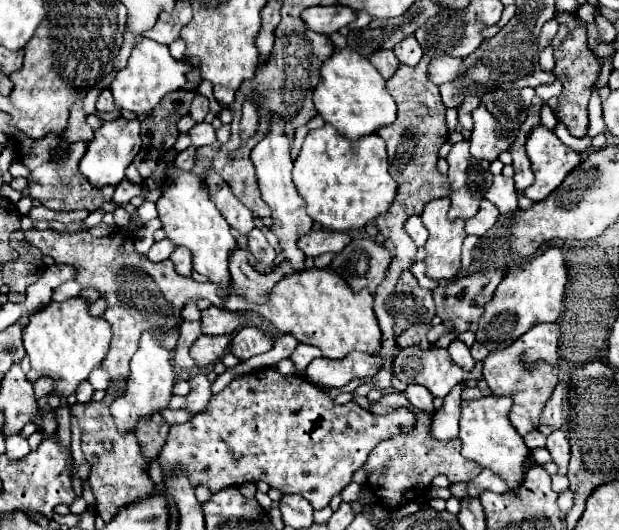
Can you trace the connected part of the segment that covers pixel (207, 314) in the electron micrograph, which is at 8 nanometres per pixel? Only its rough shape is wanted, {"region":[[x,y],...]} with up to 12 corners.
{"region":[[202,310],[202,332],[216,336],[246,326],[244,312]]}

